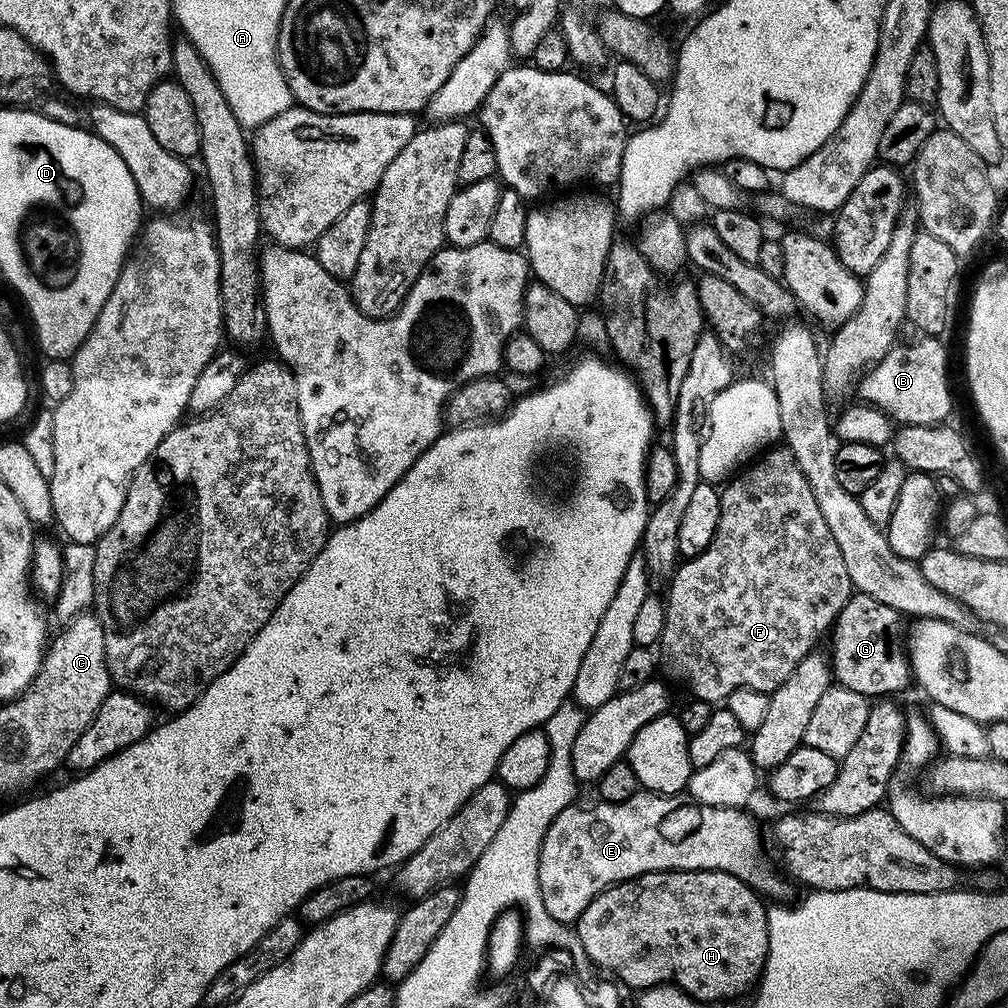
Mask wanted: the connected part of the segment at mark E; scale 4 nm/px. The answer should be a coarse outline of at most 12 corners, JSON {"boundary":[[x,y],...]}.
{"boundary":[[643,790],[564,808],[538,886],[569,926],[647,872],[789,884],[748,810]]}

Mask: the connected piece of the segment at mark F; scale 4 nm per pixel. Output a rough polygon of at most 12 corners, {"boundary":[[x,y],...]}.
{"boundary":[[794,454],[723,485],[665,670],[771,694],[854,591]]}

